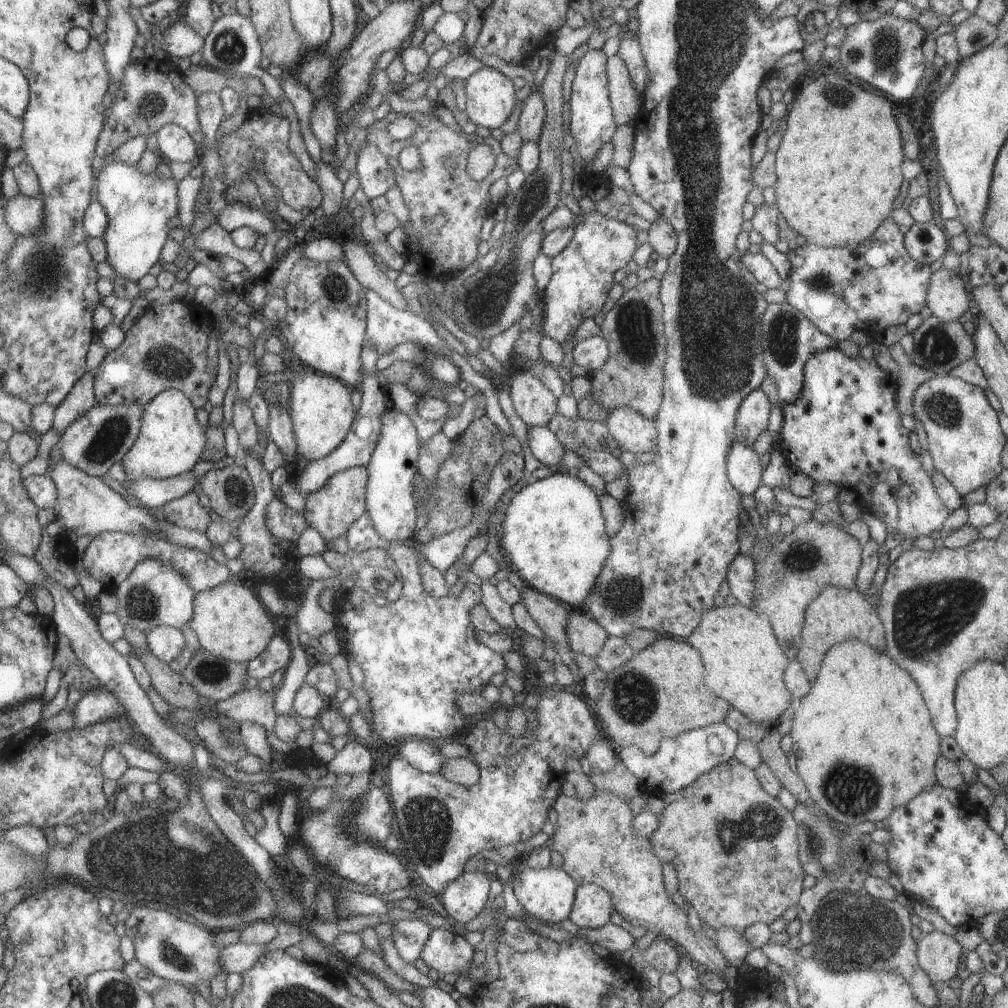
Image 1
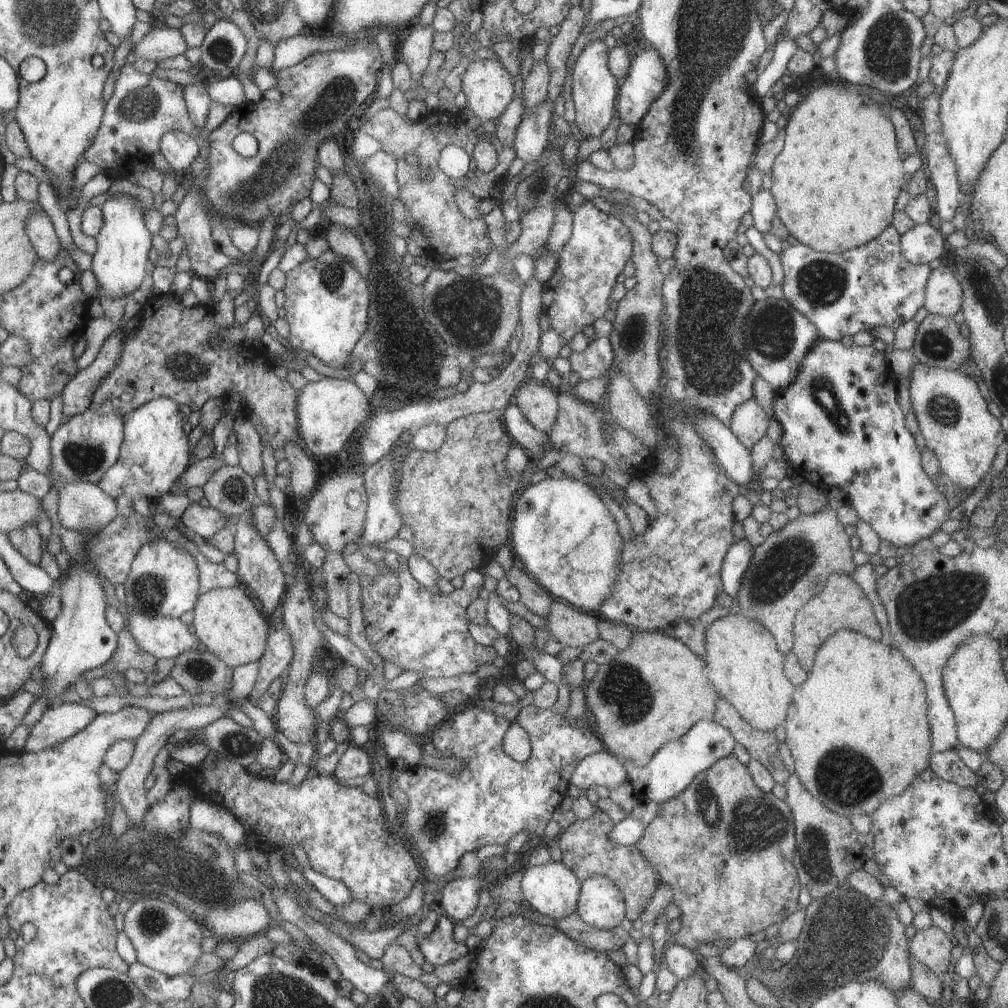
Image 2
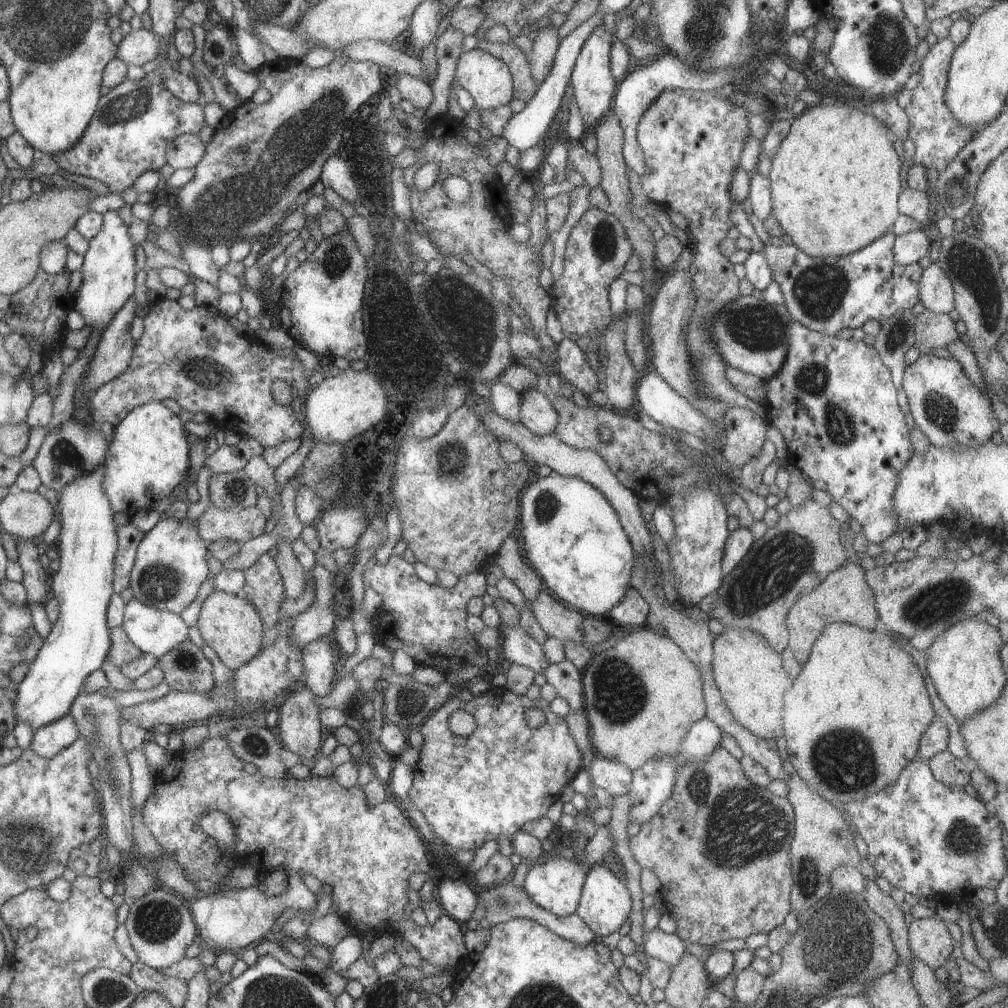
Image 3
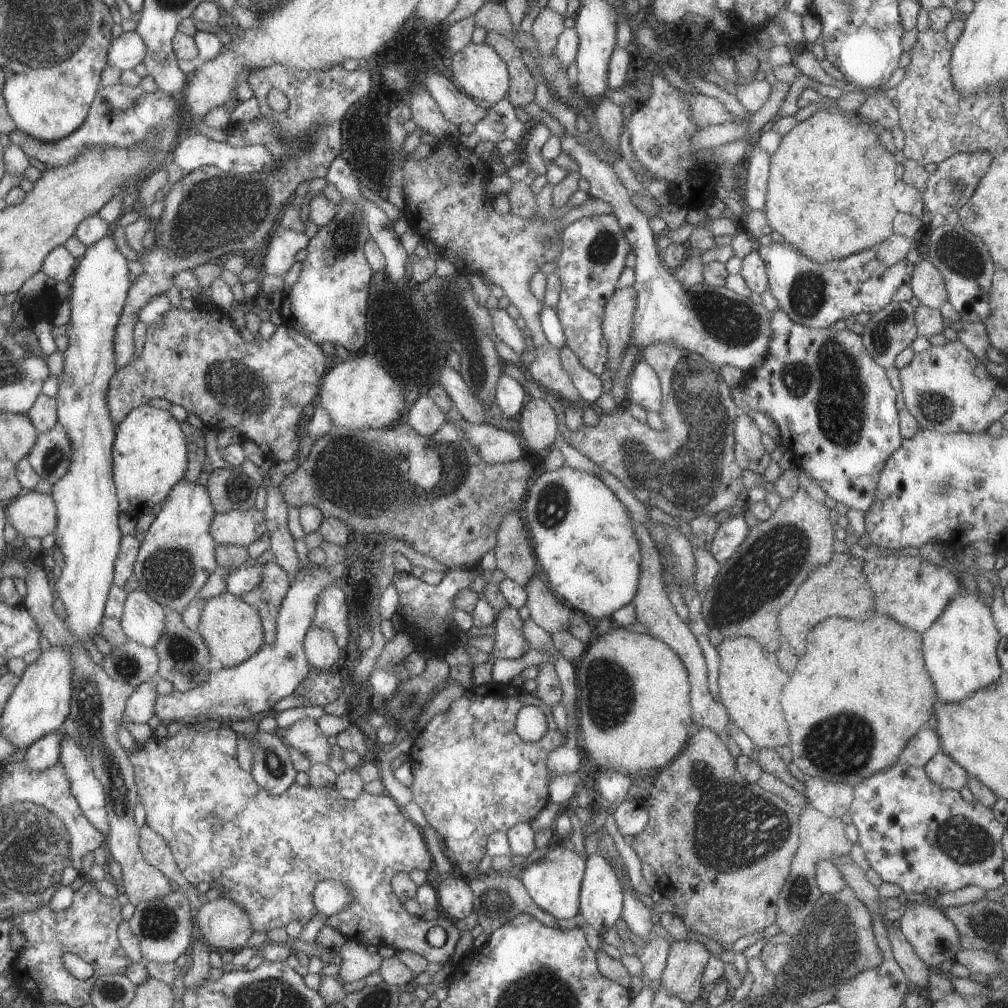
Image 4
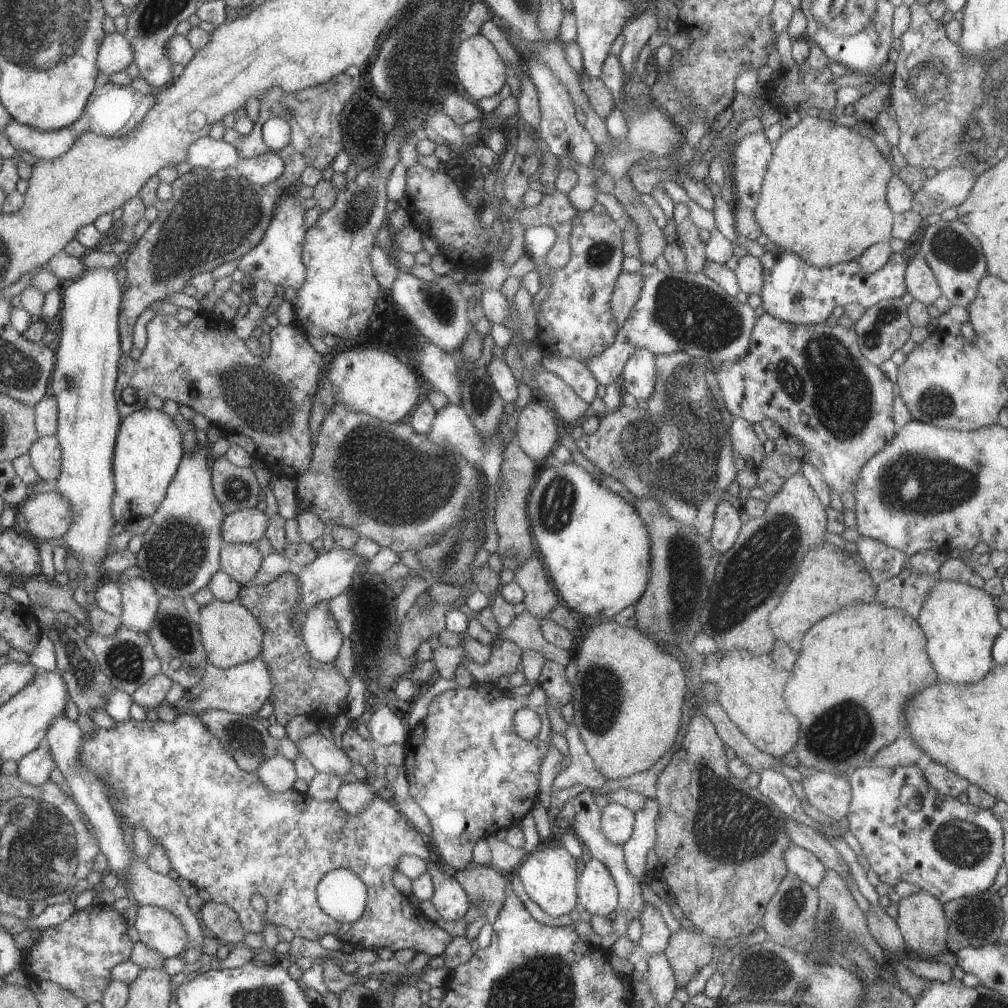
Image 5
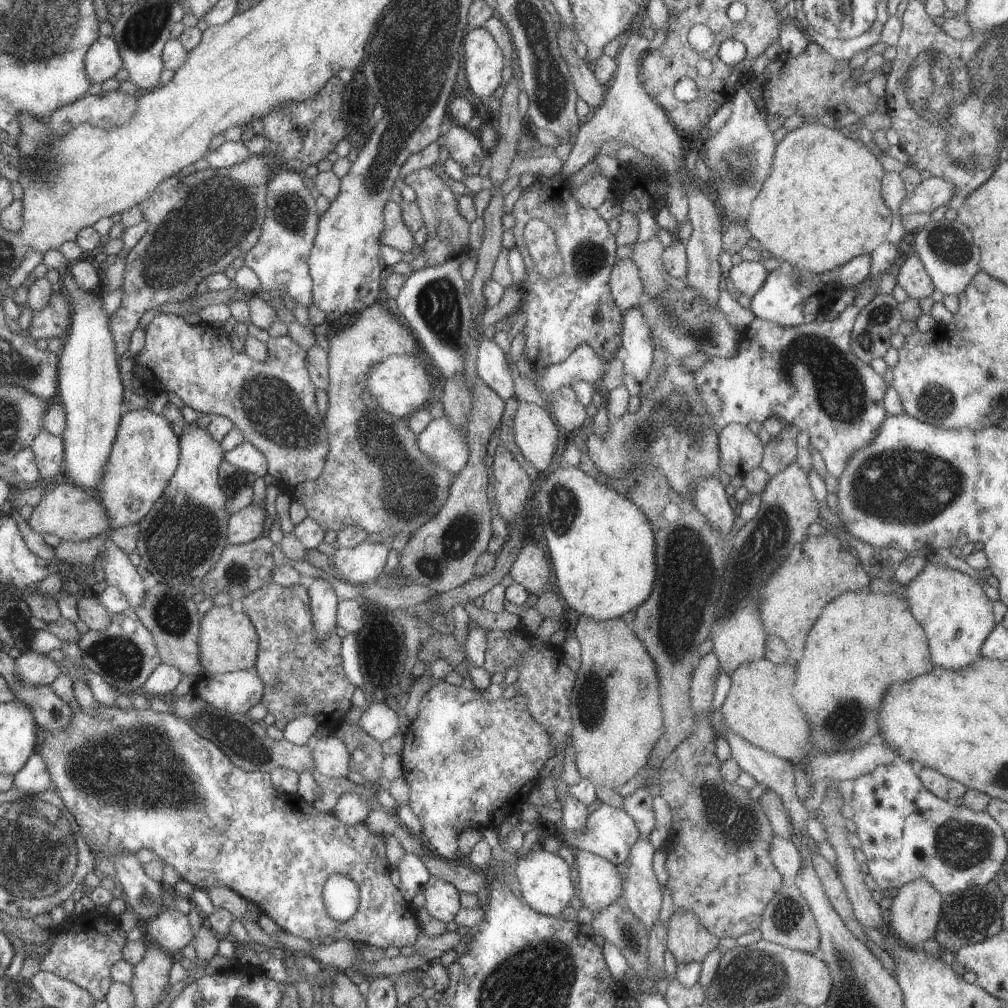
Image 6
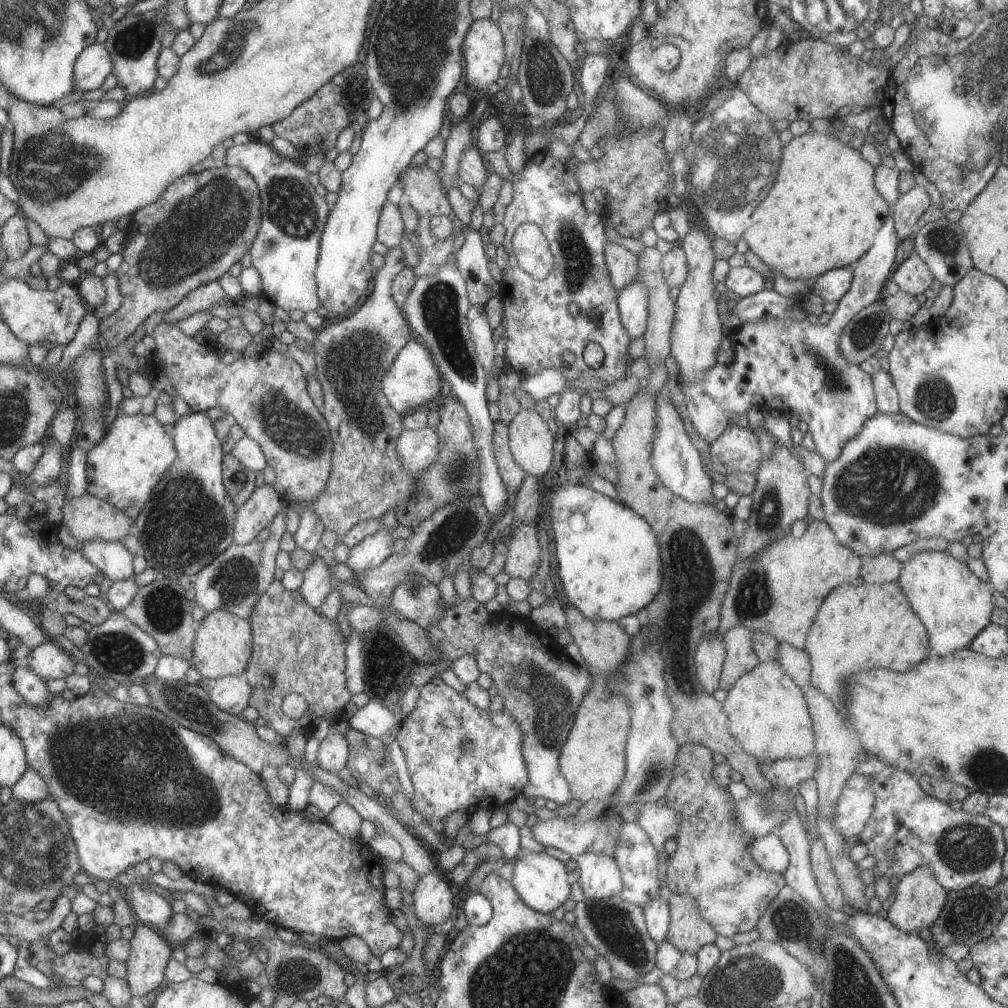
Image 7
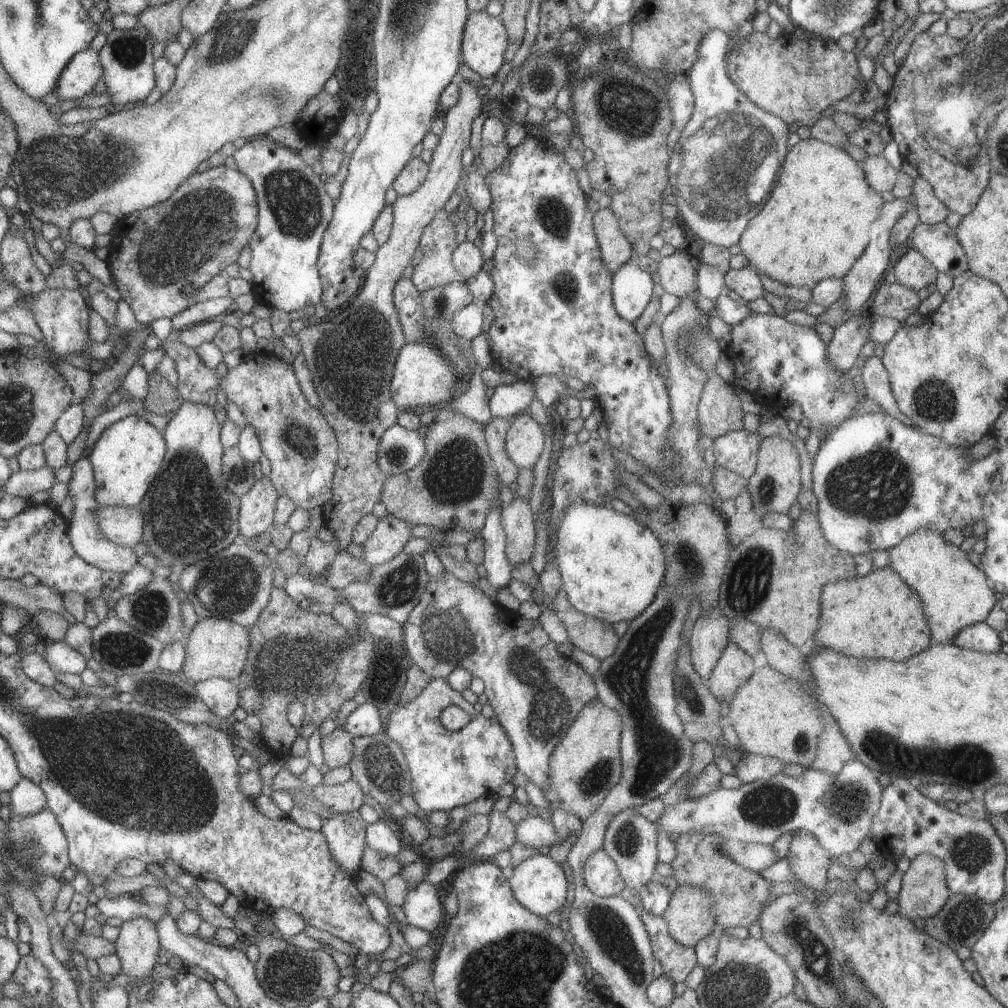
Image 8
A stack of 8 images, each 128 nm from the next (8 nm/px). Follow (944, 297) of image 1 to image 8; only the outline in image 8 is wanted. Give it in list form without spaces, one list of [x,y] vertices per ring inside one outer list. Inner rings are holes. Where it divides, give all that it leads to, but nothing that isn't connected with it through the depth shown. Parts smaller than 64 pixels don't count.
[[[909,247],[892,268],[896,277],[895,281],[913,291],[935,283],[938,275],[932,264],[929,264],[928,260],[912,247]]]

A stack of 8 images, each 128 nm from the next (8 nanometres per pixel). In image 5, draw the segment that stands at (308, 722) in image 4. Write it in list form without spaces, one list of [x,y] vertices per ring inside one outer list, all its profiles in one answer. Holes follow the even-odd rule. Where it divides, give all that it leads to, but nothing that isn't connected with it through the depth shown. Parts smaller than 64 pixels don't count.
[[[319,732],[299,738],[295,746],[316,772],[340,777],[349,772],[351,757],[337,748],[331,739],[323,737]]]

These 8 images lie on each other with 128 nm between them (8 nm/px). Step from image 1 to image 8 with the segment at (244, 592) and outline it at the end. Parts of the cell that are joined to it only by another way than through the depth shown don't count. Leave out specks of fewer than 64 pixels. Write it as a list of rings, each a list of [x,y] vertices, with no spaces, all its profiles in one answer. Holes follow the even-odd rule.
[[[199,618],[187,632],[181,674],[191,683],[219,677],[235,681],[243,670],[249,648],[249,631],[244,626],[223,618]]]

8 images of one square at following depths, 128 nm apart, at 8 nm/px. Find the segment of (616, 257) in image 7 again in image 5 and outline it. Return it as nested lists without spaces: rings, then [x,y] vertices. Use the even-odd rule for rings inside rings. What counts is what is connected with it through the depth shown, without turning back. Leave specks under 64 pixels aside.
[[[621,271],[613,286],[610,300],[611,316],[617,326],[621,326],[627,318],[628,312],[633,308],[641,292],[640,272]]]

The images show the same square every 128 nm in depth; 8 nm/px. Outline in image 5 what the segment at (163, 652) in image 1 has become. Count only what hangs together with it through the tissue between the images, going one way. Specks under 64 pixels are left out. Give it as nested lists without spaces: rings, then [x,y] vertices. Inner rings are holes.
[[[119,574],[115,584],[119,587],[122,602],[120,626],[147,634],[157,612],[158,592],[141,576],[125,578]]]

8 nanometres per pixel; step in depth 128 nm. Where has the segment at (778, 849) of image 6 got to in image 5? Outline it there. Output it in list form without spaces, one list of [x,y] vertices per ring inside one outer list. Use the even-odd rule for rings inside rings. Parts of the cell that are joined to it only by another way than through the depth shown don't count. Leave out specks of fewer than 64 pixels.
[[[789,844],[789,848],[785,848],[783,852],[783,862],[787,873],[807,882],[811,888],[817,888],[818,884],[821,884],[825,866],[811,852],[796,844]]]

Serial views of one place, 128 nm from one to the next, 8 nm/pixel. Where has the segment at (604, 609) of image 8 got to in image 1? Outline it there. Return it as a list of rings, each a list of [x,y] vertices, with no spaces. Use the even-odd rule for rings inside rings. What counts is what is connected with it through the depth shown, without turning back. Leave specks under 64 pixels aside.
[[[557,469],[551,476],[543,478],[543,480],[530,480],[525,488],[513,496],[513,499],[507,504],[507,510],[504,513],[505,516],[503,516],[503,522],[500,524],[501,530],[499,531],[499,537],[501,539],[500,549],[509,568],[517,574],[523,584],[533,588],[536,592],[542,593],[557,601],[561,600],[561,602],[566,602],[570,608],[575,610],[582,610],[585,598],[591,591],[596,577],[599,575],[605,560],[610,554],[609,538],[605,534],[604,521],[603,516],[601,516],[598,498],[591,491],[591,488],[588,488],[587,484],[578,480],[571,471]]]

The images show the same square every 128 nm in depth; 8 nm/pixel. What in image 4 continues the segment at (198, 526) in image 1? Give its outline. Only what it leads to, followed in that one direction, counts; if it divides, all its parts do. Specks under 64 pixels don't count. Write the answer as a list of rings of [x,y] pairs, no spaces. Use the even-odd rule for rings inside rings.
[[[230,510],[213,514],[209,534],[217,545],[247,547],[266,532],[264,511]]]

